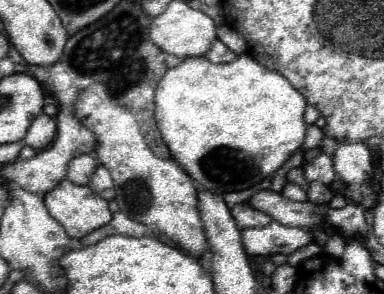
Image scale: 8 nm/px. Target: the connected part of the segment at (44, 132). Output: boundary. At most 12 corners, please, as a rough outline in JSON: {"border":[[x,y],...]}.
{"border":[[40,114],[24,144],[42,150],[56,136],[56,120]]}

